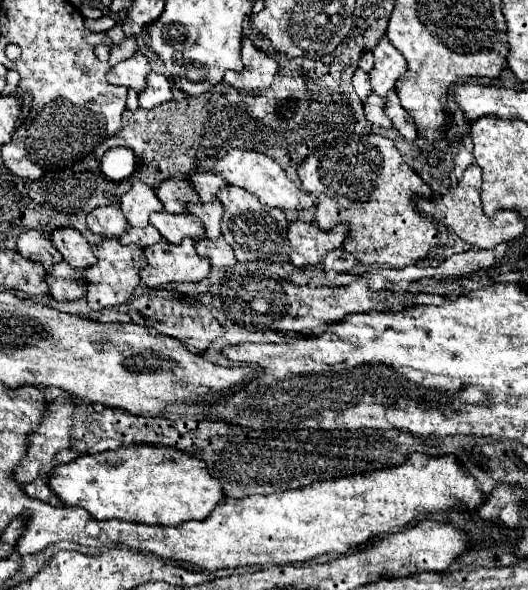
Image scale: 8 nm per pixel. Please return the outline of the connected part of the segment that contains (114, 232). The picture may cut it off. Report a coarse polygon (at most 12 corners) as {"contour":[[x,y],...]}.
{"contour":[[96,207],[90,231],[120,237],[128,229],[118,207]]}

